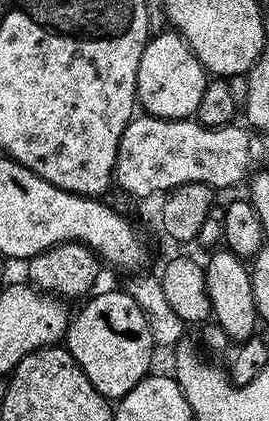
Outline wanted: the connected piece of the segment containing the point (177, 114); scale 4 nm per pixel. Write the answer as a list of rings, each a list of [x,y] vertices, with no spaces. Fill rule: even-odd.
[[[175,31],[167,32],[157,37],[155,34],[142,51],[136,76],[138,105],[145,114],[154,117],[191,118],[198,103],[202,103],[202,91],[206,91],[210,77],[184,38]]]

